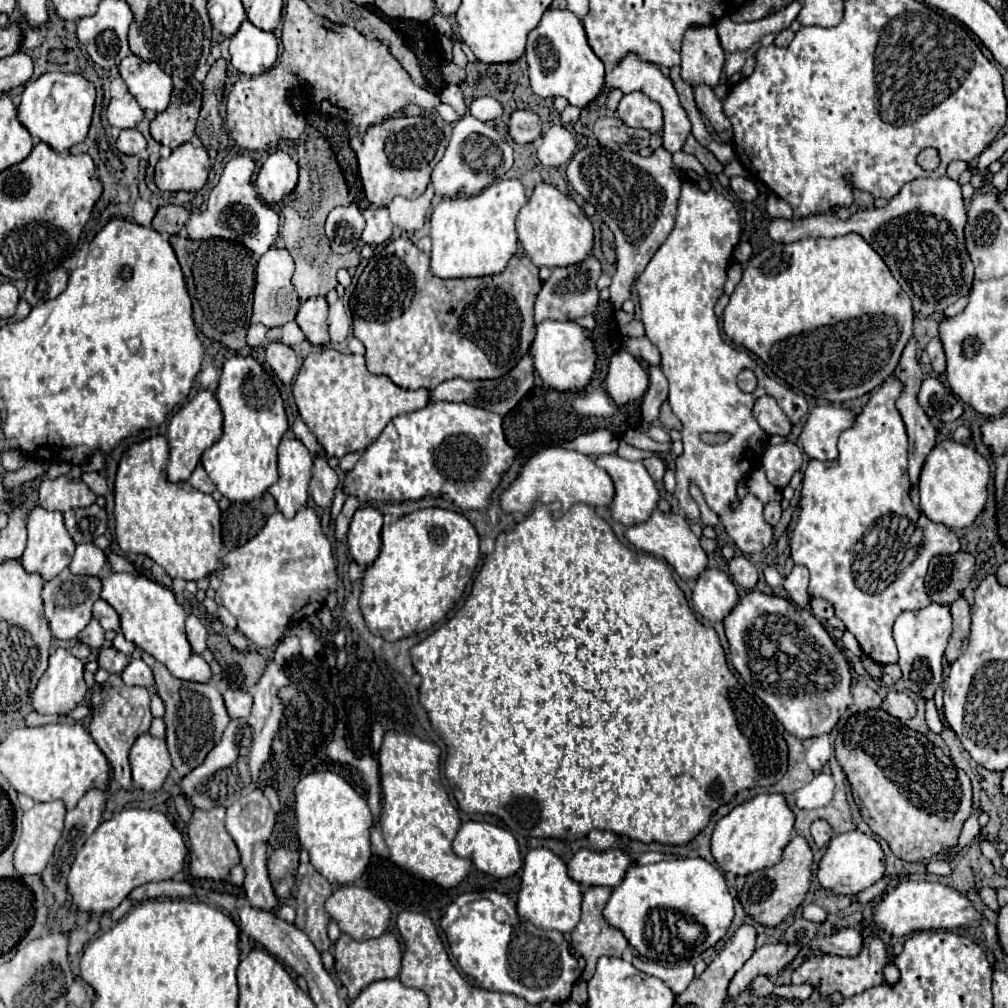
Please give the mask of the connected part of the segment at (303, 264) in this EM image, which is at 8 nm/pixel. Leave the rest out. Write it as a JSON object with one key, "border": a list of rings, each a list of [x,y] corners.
{"border":[[[319,137],[315,141],[307,141],[299,145],[299,183],[295,191],[285,197],[283,207],[283,223],[281,223],[281,237],[285,241],[285,249],[291,253],[295,261],[295,275],[293,275],[293,287],[299,293],[301,301],[307,301],[309,297],[327,295],[331,289],[335,289],[337,283],[337,271],[357,267],[361,261],[361,255],[357,251],[351,251],[347,255],[337,255],[331,251],[329,241],[325,239],[323,223],[331,209],[337,205],[349,205],[349,191],[341,173],[341,167],[325,141],[325,137]]]}

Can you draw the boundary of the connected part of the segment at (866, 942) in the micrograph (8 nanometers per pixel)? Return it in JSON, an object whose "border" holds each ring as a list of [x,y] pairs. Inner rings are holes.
{"border":[[[861,925],[861,935],[863,935],[863,947],[861,951],[851,957],[829,957],[829,955],[811,955],[799,969],[795,969],[793,973],[793,985],[799,983],[813,983],[821,989],[823,995],[831,995],[835,991],[841,991],[843,997],[853,997],[873,985],[883,983],[883,965],[887,963],[887,951],[885,951],[885,943],[881,941],[879,933],[873,929],[867,929],[867,925]]]}

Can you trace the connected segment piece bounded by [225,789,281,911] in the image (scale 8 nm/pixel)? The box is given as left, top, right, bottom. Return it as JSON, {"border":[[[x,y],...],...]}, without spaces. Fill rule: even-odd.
{"border":[[[255,789],[253,793],[237,799],[231,807],[227,807],[227,817],[225,817],[225,827],[229,835],[235,839],[241,855],[241,863],[247,871],[243,889],[247,893],[247,901],[251,907],[257,907],[261,911],[275,911],[281,907],[281,901],[275,897],[269,875],[267,875],[267,839],[271,837],[271,831],[275,827],[275,811],[271,809],[267,797],[263,795],[261,789]]]}

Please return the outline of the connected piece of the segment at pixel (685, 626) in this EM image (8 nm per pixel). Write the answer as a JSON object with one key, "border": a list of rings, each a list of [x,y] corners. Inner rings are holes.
{"border":[[[577,503],[573,505],[561,519],[553,519],[549,507],[535,507],[535,511],[525,517],[519,525],[515,525],[515,529],[511,533],[501,533],[495,541],[495,549],[493,553],[489,553],[483,561],[483,567],[473,583],[471,595],[467,597],[465,605],[445,623],[441,625],[435,633],[431,633],[427,639],[423,639],[419,645],[415,645],[411,649],[411,659],[415,665],[415,671],[421,675],[421,687],[419,687],[419,701],[425,707],[425,711],[429,713],[431,725],[433,729],[441,735],[441,739],[445,741],[447,747],[447,759],[445,759],[445,777],[449,781],[449,787],[461,807],[461,811],[465,813],[489,813],[489,815],[497,815],[511,831],[523,835],[523,837],[551,837],[551,839],[559,839],[559,841],[575,841],[575,839],[583,839],[589,835],[589,831],[599,829],[599,831],[611,831],[615,835],[627,835],[635,841],[641,843],[663,843],[663,845],[685,845],[691,839],[695,839],[709,823],[711,815],[721,807],[727,805],[741,789],[753,789],[753,787],[771,787],[775,785],[787,771],[787,743],[781,737],[779,729],[775,727],[775,719],[773,713],[765,707],[761,707],[737,681],[737,677],[731,673],[727,659],[725,659],[725,651],[719,643],[719,637],[715,633],[713,627],[703,625],[701,621],[697,621],[697,617],[693,615],[693,611],[687,605],[687,599],[683,595],[683,591],[677,587],[667,563],[663,563],[661,559],[655,559],[653,555],[647,555],[643,551],[633,551],[627,545],[623,545],[613,529],[609,527],[607,521],[603,521],[593,507]]]}

